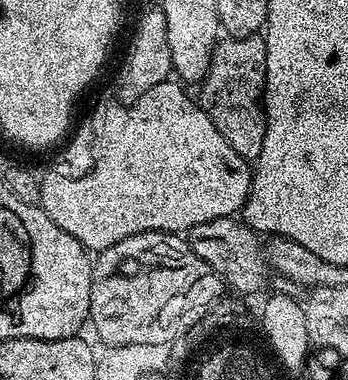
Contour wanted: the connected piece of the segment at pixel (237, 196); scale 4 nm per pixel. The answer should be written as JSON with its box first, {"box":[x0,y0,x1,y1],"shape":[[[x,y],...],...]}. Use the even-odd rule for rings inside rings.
{"box":[39,81,251,253],"shape":[[[166,81],[147,89],[147,93],[143,93],[143,97],[139,97],[134,103],[113,101],[113,104],[106,109],[105,116],[101,119],[101,125],[99,124],[99,154],[96,156],[96,163],[90,172],[79,177],[78,180],[68,180],[52,173],[40,176],[41,202],[39,206],[41,210],[47,213],[47,217],[51,217],[51,221],[55,221],[55,225],[59,225],[59,229],[71,233],[71,237],[75,237],[75,241],[79,241],[90,252],[96,253],[107,249],[111,245],[123,241],[123,237],[131,237],[135,233],[147,233],[148,231],[187,233],[195,225],[236,216],[242,205],[248,201],[251,182],[250,164],[243,157],[239,157],[239,153],[235,153],[235,149],[231,149],[231,145],[227,145],[227,141],[223,141],[223,133],[219,133],[219,129],[215,129],[211,117],[207,117],[200,102],[194,96],[192,99],[184,89],[186,90],[180,82]]]}

